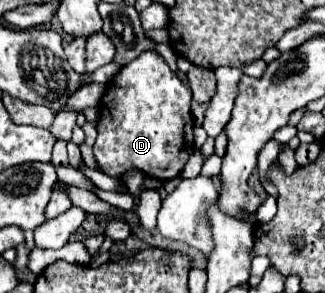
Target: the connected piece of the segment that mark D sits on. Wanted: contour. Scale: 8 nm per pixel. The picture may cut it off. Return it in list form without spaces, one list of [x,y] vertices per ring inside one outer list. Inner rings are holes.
[[[145,51],[129,65],[121,67],[121,71],[107,83],[105,93],[99,101],[99,123],[97,123],[97,141],[93,145],[93,155],[101,173],[117,179],[123,183],[121,191],[125,193],[123,175],[131,169],[143,171],[147,177],[169,181],[177,177],[191,153],[195,151],[193,145],[193,115],[191,115],[191,93],[183,85],[183,81],[169,69],[161,55],[155,51]]]

